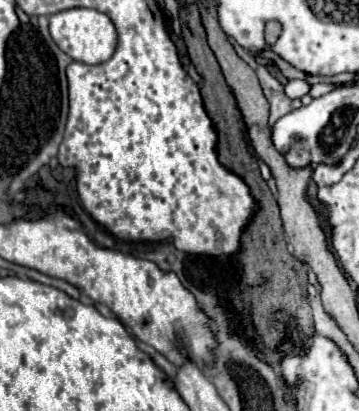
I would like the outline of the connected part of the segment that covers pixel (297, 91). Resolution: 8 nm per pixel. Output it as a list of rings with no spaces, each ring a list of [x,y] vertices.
[[[292,79],[292,81],[288,81],[288,83],[284,85],[284,93],[286,93],[290,99],[300,99],[300,97],[304,97],[308,91],[310,91],[310,85],[308,85],[306,81],[302,81],[302,79]]]

